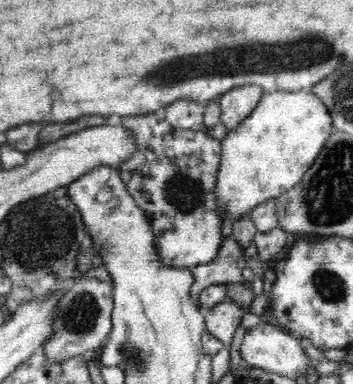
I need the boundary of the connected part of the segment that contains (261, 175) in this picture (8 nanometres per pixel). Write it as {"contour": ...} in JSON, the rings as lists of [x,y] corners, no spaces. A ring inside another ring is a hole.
{"contour":[[[267,90],[259,102],[259,106],[235,128],[227,134],[227,138],[221,142],[221,162],[219,170],[215,174],[215,206],[219,220],[223,222],[223,216],[229,216],[235,222],[241,218],[247,218],[255,208],[277,200],[281,194],[293,190],[297,184],[301,184],[303,176],[319,154],[325,148],[325,142],[333,134],[333,118],[329,114],[329,108],[321,102],[321,98],[311,90],[299,90],[299,92],[287,92],[287,90]]]}

